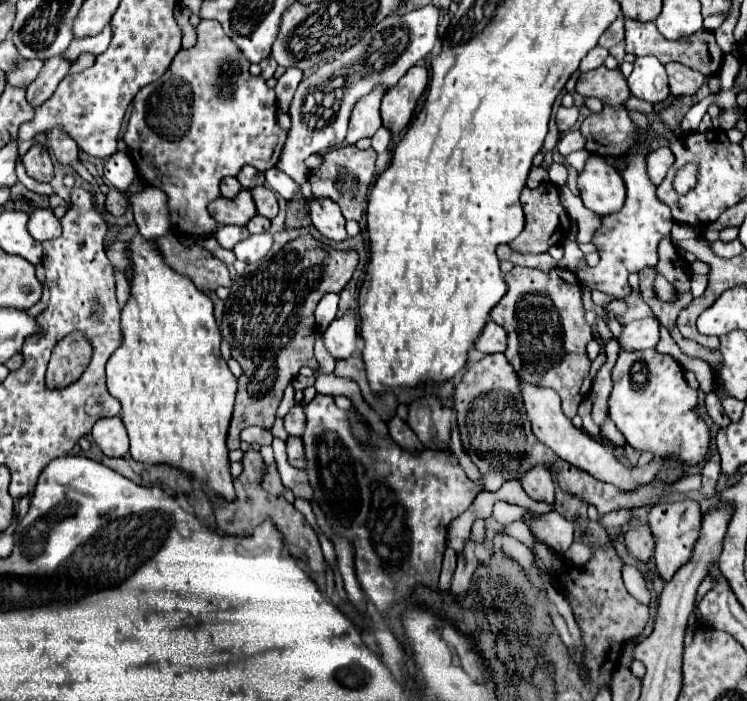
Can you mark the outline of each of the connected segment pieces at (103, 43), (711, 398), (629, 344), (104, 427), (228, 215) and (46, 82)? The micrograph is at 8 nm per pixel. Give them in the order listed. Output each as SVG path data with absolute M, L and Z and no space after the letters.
M107 24L97 36L85 36L85 38L75 38L69 46L69 50L65 54L73 54L73 60L77 60L77 56L81 52L93 52L93 54L101 54L107 50L109 42L113 38L113 30L111 24Z
M713 392L707 394L707 398L705 398L705 408L707 408L707 414L713 418L713 422L715 422L719 428L723 428L723 426L727 426L727 424L731 422L729 416L725 414L721 402L717 400L717 396L715 396Z
M655 316L633 320L623 328L619 336L619 344L627 350L655 348L655 344L659 342L659 326L661 324Z
M119 416L97 420L93 426L93 440L107 456L123 456L129 450L129 436Z
M241 190L237 198L223 198L219 196L209 204L209 214L213 220L223 226L223 224L237 224L245 226L257 212L255 212L255 202L249 194L249 190Z
M57 54L53 58L45 60L45 66L41 68L39 76L27 88L27 102L31 106L41 106L55 92L57 84L69 72L71 66L73 66L73 62L69 58L65 58L63 54Z

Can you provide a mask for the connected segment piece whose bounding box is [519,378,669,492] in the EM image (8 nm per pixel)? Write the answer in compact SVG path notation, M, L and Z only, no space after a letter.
M519 378L519 386L521 386L521 396L523 396L523 402L525 402L527 416L531 420L533 434L545 446L549 446L561 460L565 460L565 462L569 462L569 464L593 474L597 480L609 482L609 484L613 484L613 486L617 486L617 488L621 488L625 492L631 492L631 490L635 490L635 486L651 482L657 476L657 472L669 462L669 458L661 458L659 456L659 458L653 458L645 466L627 466L627 464L623 464L619 458L613 456L613 452L605 444L593 440L591 436L587 436L587 432L583 432L583 430L579 430L579 428L575 428L571 424L571 420L563 414L559 394L553 388L531 386L531 384L527 384L521 378Z

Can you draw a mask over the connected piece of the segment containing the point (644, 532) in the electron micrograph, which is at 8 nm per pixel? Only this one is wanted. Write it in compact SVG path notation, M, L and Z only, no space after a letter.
M643 522L643 524L637 524L637 526L629 528L625 532L625 546L629 548L629 552L635 558L647 562L651 558L651 554L653 554L653 546L655 546L655 540L653 540L649 524Z

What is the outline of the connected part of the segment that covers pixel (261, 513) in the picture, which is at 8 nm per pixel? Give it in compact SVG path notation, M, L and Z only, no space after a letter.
M249 448L241 462L243 462L243 472L241 472L241 476L235 478L235 500L229 502L221 496L211 498L213 512L215 512L215 518L217 518L217 528L221 528L227 534L245 536L245 534L251 534L253 528L265 520L265 516L271 516L271 520L277 524L277 528L285 534L285 544L287 544L289 552L293 556L305 560L309 570L313 570L317 574L323 572L325 570L325 560L323 560L323 554L321 554L321 546L319 546L319 540L317 540L315 532L311 528L307 528L305 516L291 502L287 502L283 496L271 496L267 490L261 488L263 478L265 478L265 462L263 462L261 454L253 448Z

